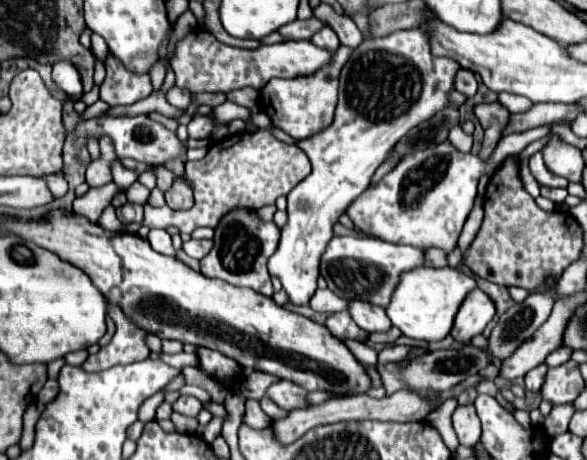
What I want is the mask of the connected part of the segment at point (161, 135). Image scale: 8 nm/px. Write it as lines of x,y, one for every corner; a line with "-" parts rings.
136,115
136,117
94,117
84,121
82,125
78,125
76,129
78,141
86,145
86,139
90,135
94,135
96,139
100,139
100,135
110,135
116,147
116,155
118,159
124,157
132,157
140,163
148,163
148,165
166,165
170,159
178,157
182,147
186,145
184,141
178,139
176,133
168,131
162,123
152,121
148,115

